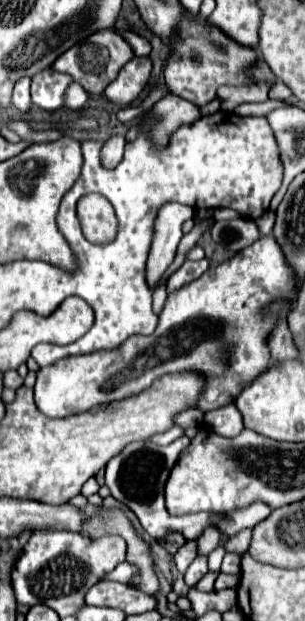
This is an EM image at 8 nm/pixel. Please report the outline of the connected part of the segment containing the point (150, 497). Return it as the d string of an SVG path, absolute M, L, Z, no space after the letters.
M180 437L172 441L170 445L156 445L154 441L134 441L128 443L114 459L106 465L106 487L110 489L110 495L124 503L128 509L132 509L142 523L144 531L154 539L164 539L168 533L182 533L186 541L196 541L208 527L220 529L222 535L234 537L242 529L254 529L258 521L264 521L266 515L270 515L270 509L264 507L264 503L256 503L254 507L246 507L242 511L234 511L234 515L210 515L208 512L201 512L184 517L170 515L164 505L164 497L160 495L160 489L164 489L168 475L172 467L178 461L178 455L184 447L188 447L190 439Z

